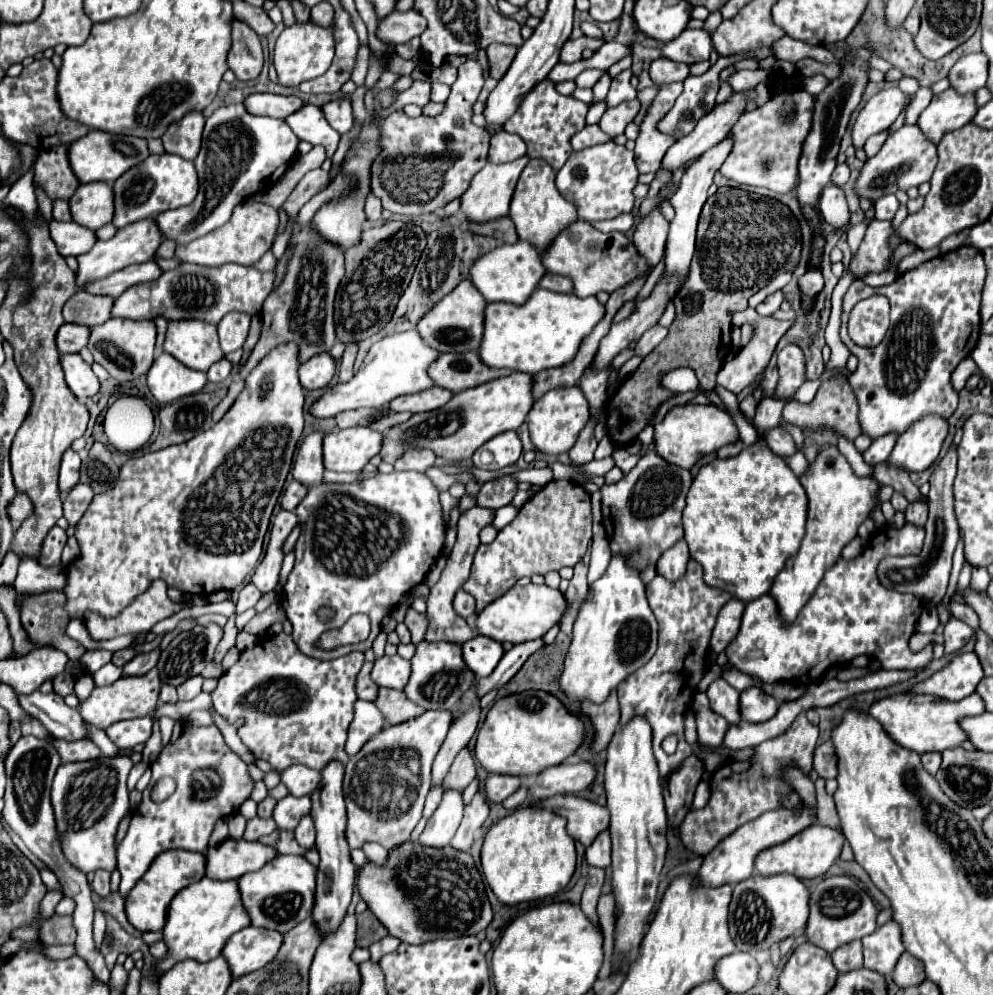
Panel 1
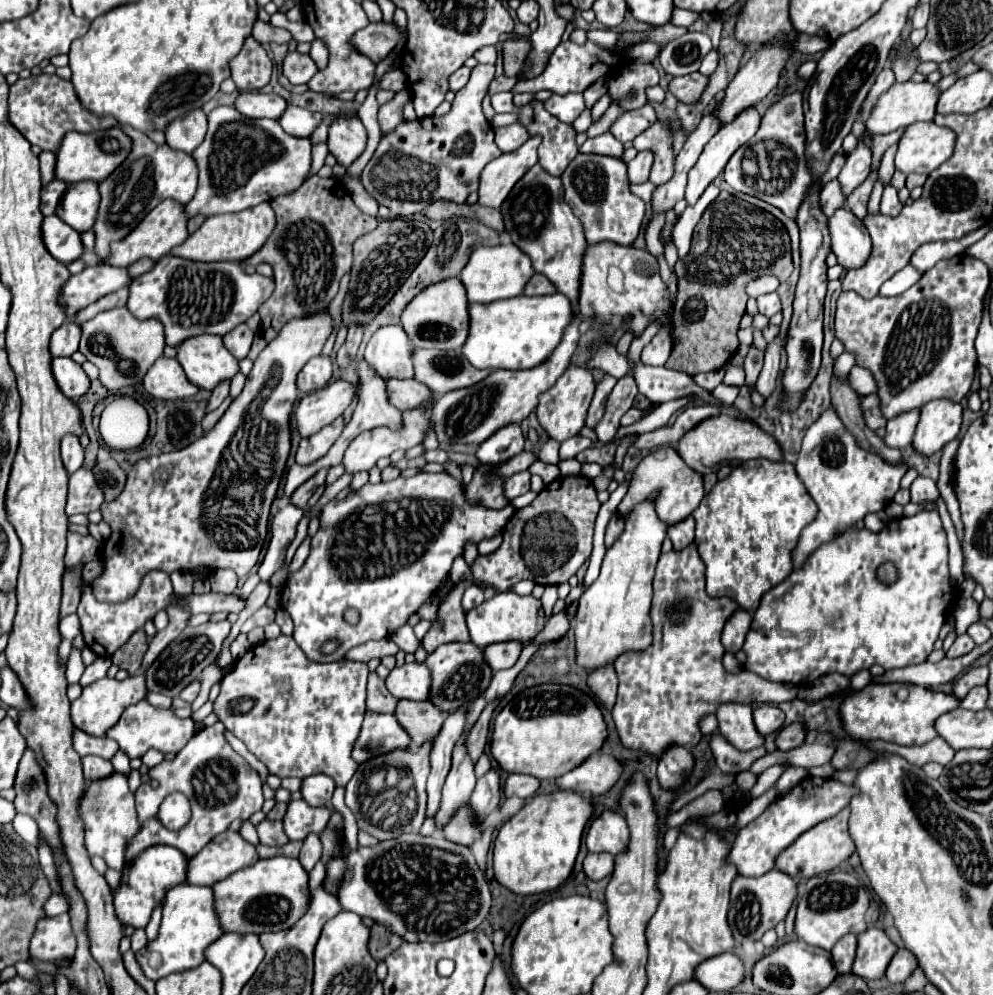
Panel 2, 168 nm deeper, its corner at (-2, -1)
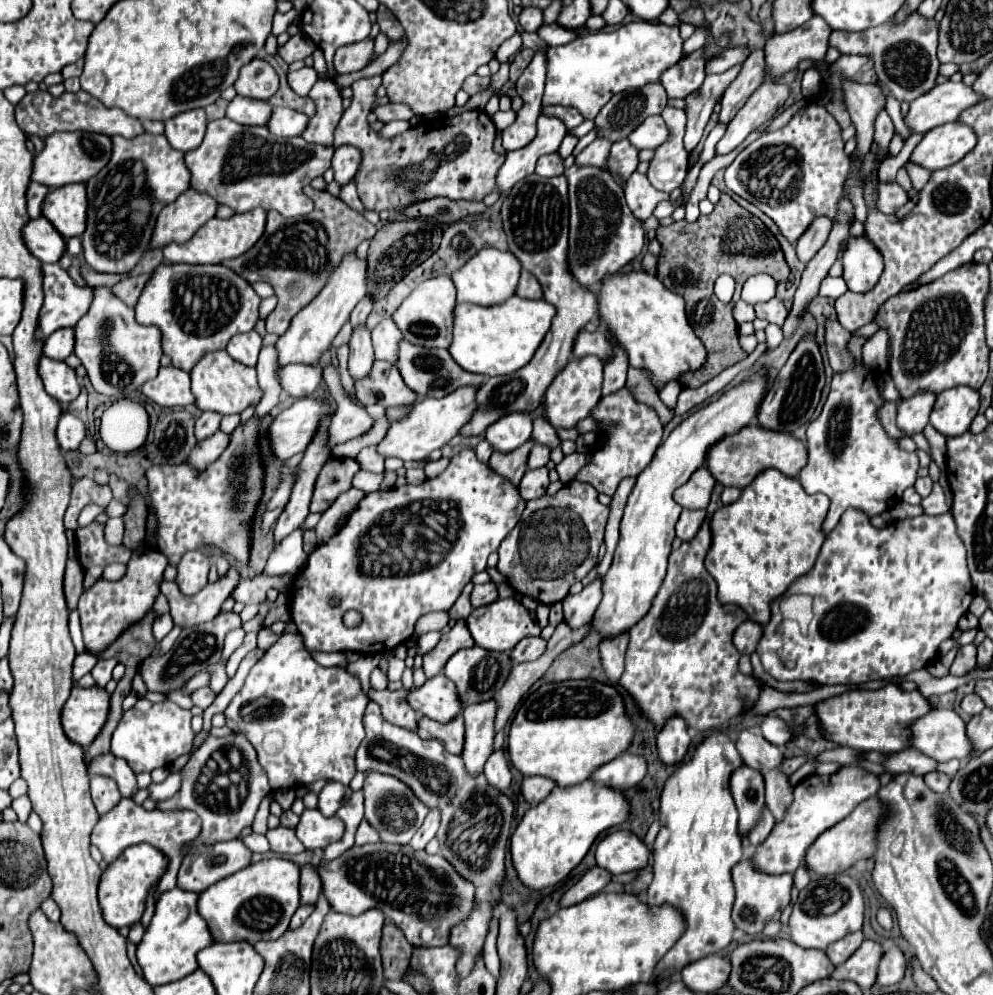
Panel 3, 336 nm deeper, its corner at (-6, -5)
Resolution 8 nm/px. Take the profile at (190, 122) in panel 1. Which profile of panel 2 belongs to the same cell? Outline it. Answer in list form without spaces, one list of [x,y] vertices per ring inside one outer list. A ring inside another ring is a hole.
[[[203,109],[189,111],[181,119],[169,123],[169,127],[165,129],[167,145],[171,149],[179,149],[191,155],[195,147],[201,145],[205,131],[207,131],[207,115],[203,113]]]

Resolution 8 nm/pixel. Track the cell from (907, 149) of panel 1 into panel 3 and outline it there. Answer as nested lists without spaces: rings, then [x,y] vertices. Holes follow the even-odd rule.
[[[945,123],[927,131],[923,141],[911,155],[911,161],[931,171],[961,161],[977,145],[977,135],[969,125]]]

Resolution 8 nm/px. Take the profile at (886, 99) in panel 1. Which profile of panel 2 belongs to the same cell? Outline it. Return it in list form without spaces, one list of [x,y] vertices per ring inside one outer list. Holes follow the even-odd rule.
[[[913,81],[893,83],[885,91],[885,95],[881,95],[877,99],[877,103],[875,103],[865,125],[867,125],[869,133],[885,135],[885,133],[891,133],[899,127],[907,127],[911,123],[917,123],[917,121],[933,121],[937,99],[939,99],[939,91],[931,83],[913,83]]]

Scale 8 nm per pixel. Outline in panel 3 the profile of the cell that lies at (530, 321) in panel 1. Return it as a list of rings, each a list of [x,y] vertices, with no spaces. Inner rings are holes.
[[[517,295],[493,307],[459,303],[453,309],[453,341],[449,345],[449,353],[455,363],[469,373],[479,373],[485,377],[509,375],[529,363],[535,355],[541,339],[551,327],[553,315],[555,307],[545,299],[531,301]]]

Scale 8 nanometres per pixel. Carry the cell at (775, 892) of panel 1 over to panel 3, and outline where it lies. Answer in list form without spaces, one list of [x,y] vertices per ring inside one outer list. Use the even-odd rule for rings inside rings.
[[[751,857],[741,859],[733,867],[731,875],[733,875],[735,891],[737,891],[737,899],[735,899],[735,905],[733,905],[733,923],[735,923],[735,927],[743,929],[745,933],[757,935],[757,933],[763,931],[765,921],[773,919],[791,901],[793,875],[789,875],[789,873],[785,873],[785,875],[769,875],[769,873],[763,873],[763,871],[759,871],[753,865],[753,859]]]

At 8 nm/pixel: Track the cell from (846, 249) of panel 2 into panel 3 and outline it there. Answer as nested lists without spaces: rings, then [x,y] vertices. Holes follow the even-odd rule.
[[[851,237],[849,251],[843,255],[843,267],[843,279],[849,291],[867,293],[877,285],[883,273],[883,257],[865,237]]]

